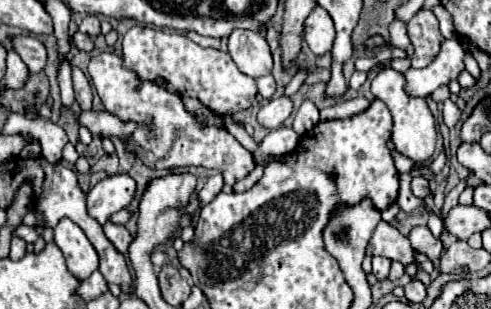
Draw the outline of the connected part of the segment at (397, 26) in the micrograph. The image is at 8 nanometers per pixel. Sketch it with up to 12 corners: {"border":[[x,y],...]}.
{"border":[[404,20],[388,26],[390,44],[412,58],[414,48]]}

